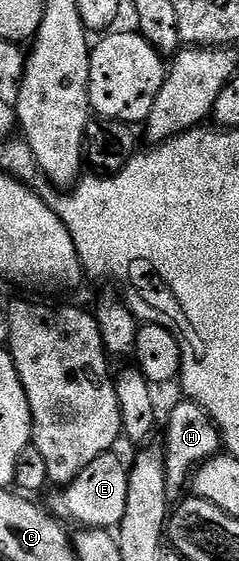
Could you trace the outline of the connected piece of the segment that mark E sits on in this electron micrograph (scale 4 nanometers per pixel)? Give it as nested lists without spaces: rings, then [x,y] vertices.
[[[107,452],[96,456],[76,480],[65,483],[59,494],[50,498],[49,513],[63,523],[75,522],[78,528],[93,528],[104,530],[121,527],[124,520],[124,507],[128,504],[128,476],[127,463],[117,458],[117,453]]]

